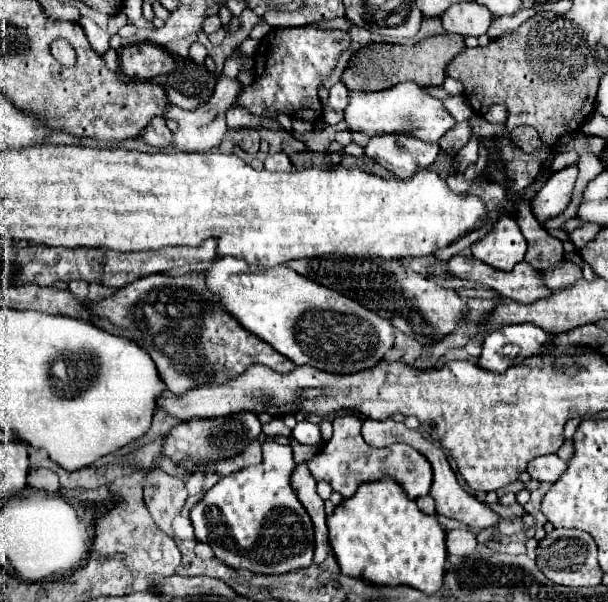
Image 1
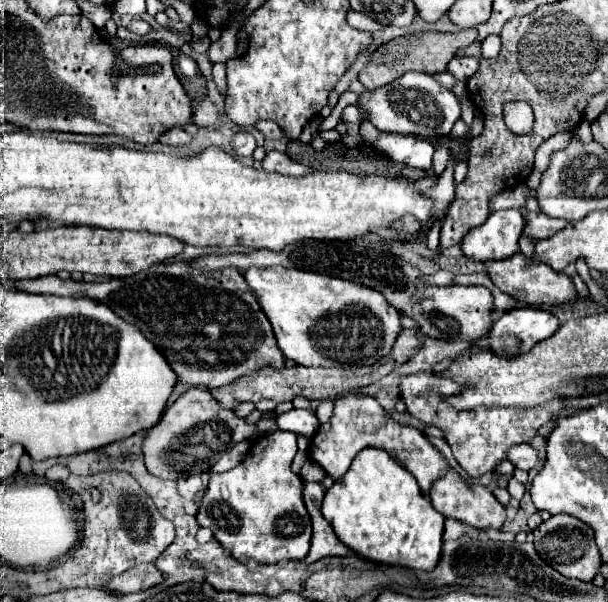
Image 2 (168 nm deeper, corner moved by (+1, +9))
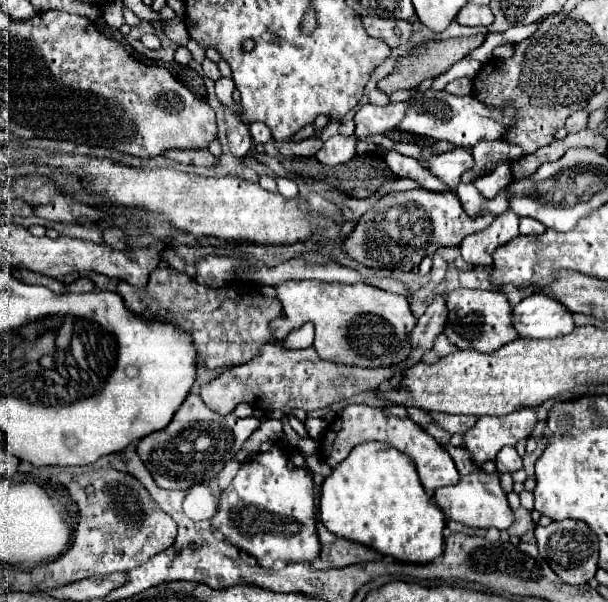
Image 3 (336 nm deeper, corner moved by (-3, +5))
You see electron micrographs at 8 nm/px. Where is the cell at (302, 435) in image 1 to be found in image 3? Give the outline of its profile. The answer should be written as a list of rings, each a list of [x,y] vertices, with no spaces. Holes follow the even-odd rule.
[[[307,418],[305,420],[305,428],[307,428],[307,434],[313,438],[313,440],[319,440],[327,428],[327,422],[323,418]]]

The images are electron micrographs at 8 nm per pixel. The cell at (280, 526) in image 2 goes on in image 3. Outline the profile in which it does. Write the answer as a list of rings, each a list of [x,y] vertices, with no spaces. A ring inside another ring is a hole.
[[[279,442],[269,452],[259,452],[239,466],[237,476],[221,492],[219,510],[211,518],[211,528],[221,532],[241,552],[253,556],[267,568],[275,560],[313,562],[319,556],[315,530],[315,490],[313,478],[303,468],[291,470],[287,448]]]

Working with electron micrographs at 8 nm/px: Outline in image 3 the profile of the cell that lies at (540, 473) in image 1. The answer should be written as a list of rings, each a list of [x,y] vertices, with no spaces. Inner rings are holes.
[[[505,446],[497,454],[495,464],[497,464],[499,472],[517,472],[517,470],[523,468],[523,460],[521,460],[521,456],[517,454],[517,450],[513,446]]]

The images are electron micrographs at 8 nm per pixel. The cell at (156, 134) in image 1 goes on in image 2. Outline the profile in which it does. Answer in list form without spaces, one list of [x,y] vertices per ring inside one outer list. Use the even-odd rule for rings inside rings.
[[[183,128],[169,130],[169,132],[161,134],[161,138],[159,138],[159,142],[167,144],[167,146],[187,146],[191,140],[193,140],[191,134],[187,134]]]

